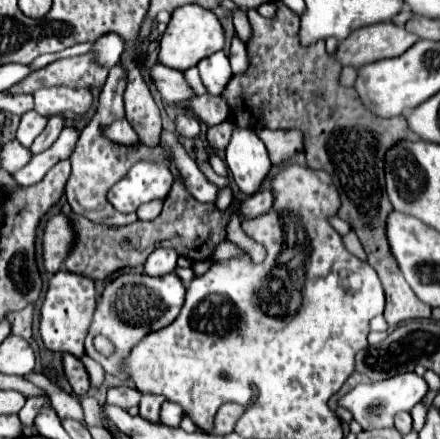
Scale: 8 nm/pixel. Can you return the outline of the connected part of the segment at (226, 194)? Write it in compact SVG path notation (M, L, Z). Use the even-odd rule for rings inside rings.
M220 188L220 190L218 190L216 206L218 206L220 210L226 210L226 208L230 206L232 200L234 200L234 196L232 196L232 188Z

